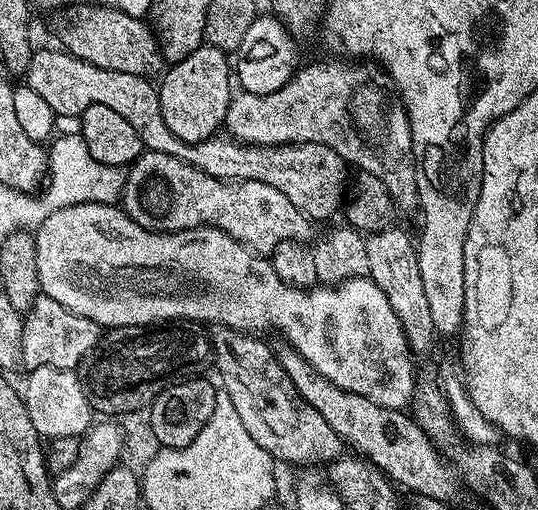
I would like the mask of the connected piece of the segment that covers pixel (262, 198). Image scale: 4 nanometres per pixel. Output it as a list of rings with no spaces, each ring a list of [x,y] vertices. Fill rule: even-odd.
[[[143,151],[142,155],[129,165],[126,185],[122,191],[120,207],[140,226],[150,232],[183,232],[189,228],[219,228],[224,234],[236,238],[245,248],[259,254],[273,253],[274,247],[285,240],[309,241],[315,225],[276,186],[255,180],[217,180],[194,164],[184,162],[172,154]]]

